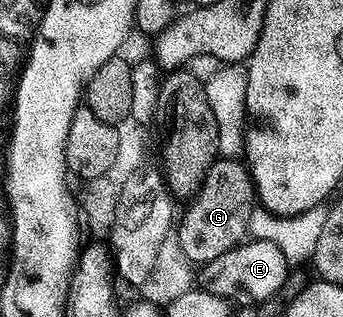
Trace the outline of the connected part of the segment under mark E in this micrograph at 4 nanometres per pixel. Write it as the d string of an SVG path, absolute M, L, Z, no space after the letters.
M248 238L239 243L229 253L221 253L221 257L213 257L213 261L202 264L198 268L198 286L204 291L215 293L217 297L234 301L238 295L248 295L254 301L262 301L273 297L277 289L281 289L289 270L285 253L273 245L271 241Z

